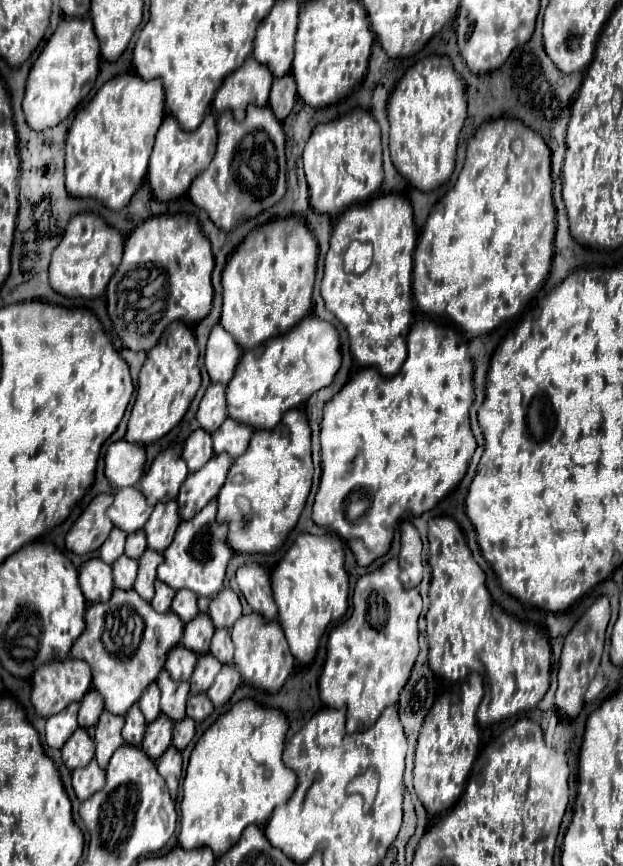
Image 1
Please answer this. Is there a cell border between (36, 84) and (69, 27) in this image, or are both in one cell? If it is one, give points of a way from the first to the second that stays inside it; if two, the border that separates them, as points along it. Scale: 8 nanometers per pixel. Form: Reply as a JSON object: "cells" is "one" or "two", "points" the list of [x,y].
{"cells":"one","points":[[45,69]]}

